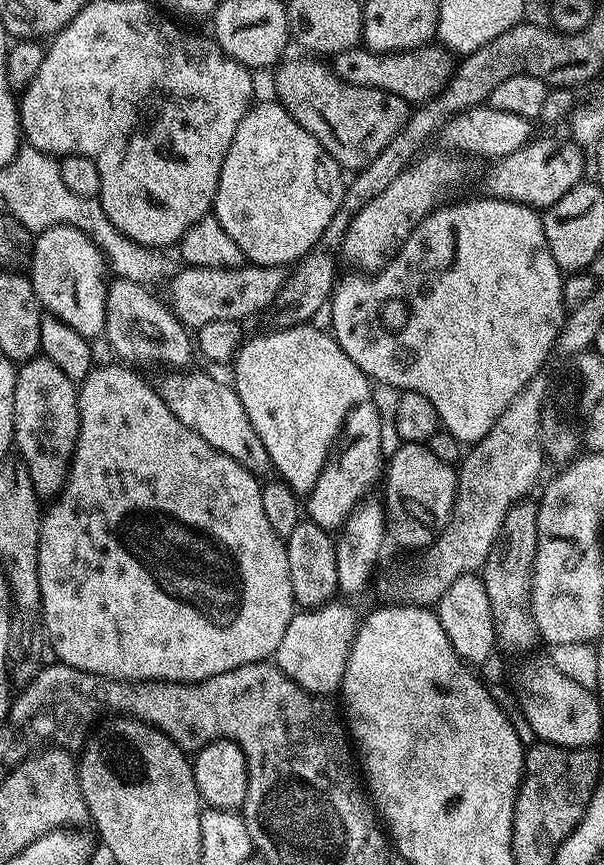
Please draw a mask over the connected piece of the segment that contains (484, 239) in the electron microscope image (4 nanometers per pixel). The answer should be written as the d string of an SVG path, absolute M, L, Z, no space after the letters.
M495 198L483 199L464 200L461 204L449 203L447 206L437 207L436 211L430 213L409 234L408 241L400 247L400 253L379 272L371 278L364 278L368 280L356 280L353 284L340 282L334 288L334 304L336 302L334 335L337 342L344 347L344 353L351 356L354 366L358 366L373 381L381 380L382 383L389 384L400 392L417 392L422 394L422 398L430 398L430 406L434 406L434 410L440 415L443 431L454 434L454 438L458 438L464 446L471 446L486 438L486 434L490 434L490 426L494 426L494 422L502 418L502 410L506 410L506 406L514 402L516 395L535 376L545 371L544 363L556 352L556 340L564 328L566 315L562 298L564 276L554 262L554 254L550 254L550 246L544 237L543 215L526 204Z

